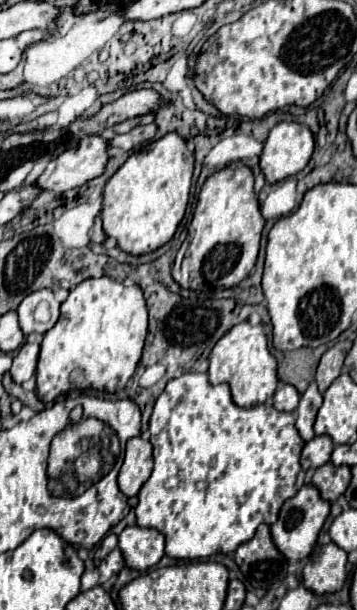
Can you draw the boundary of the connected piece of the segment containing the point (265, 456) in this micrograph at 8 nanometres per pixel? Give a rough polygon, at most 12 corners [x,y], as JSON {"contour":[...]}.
{"contour":[[206,373],[150,417],[140,527],[232,553],[304,481],[294,413]]}

